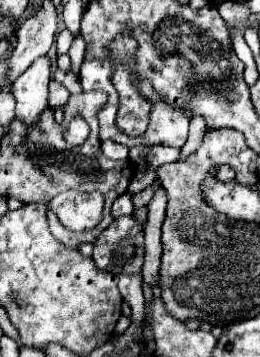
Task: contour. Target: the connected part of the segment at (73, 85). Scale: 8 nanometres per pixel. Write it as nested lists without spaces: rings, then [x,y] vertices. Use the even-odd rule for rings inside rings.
[[[57,68],[53,78],[55,78],[59,84],[63,84],[63,86],[69,90],[69,94],[81,94],[81,92],[83,92],[83,90],[81,90],[81,84],[79,84],[79,80],[75,78],[73,72],[61,72],[61,70]]]

